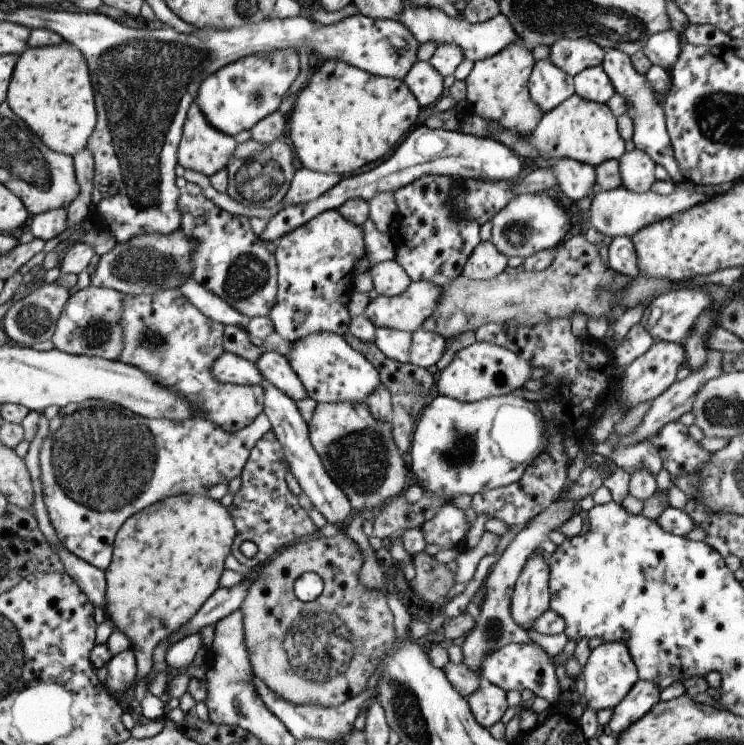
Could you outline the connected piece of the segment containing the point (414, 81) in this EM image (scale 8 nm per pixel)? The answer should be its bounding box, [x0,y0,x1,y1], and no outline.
[402,61,443,108]

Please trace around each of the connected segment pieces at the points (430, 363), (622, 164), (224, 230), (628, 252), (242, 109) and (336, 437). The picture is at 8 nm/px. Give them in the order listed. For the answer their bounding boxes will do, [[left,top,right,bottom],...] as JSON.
[[408,328,445,370],[618,150,654,193],[176,193,278,320],[607,235,637,279],[194,49,299,137],[307,401,405,515]]

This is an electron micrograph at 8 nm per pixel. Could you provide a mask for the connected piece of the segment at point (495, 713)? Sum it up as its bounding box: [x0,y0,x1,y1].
[466,683,507,729]

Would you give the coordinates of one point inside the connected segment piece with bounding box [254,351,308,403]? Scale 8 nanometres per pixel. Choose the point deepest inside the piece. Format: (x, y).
(274, 367)

